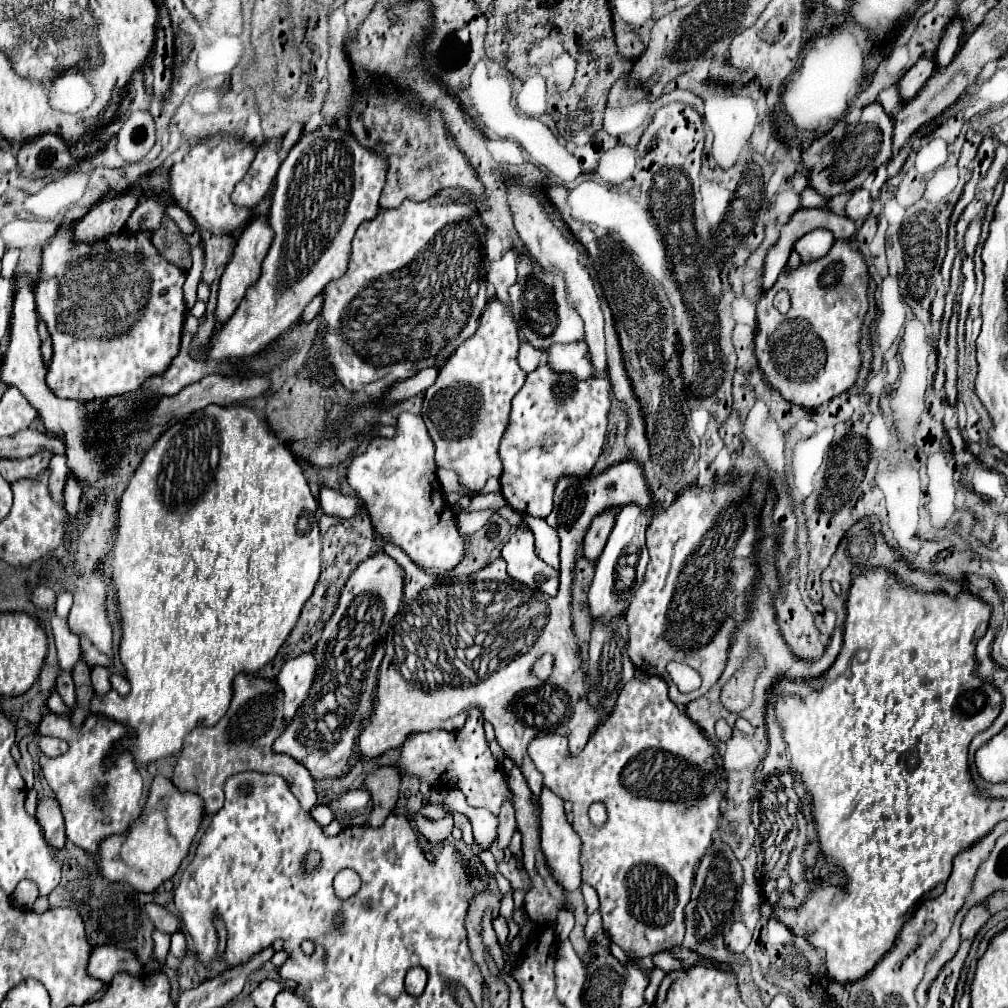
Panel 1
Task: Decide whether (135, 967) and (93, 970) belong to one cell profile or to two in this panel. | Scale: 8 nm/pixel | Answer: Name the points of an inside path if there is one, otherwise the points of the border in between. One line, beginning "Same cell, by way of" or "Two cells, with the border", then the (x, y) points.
Same cell, by way of (114, 966)

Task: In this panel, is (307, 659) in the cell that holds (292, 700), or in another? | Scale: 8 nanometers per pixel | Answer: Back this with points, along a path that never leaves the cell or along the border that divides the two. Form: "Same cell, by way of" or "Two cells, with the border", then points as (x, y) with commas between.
Same cell, by way of (290, 677)

